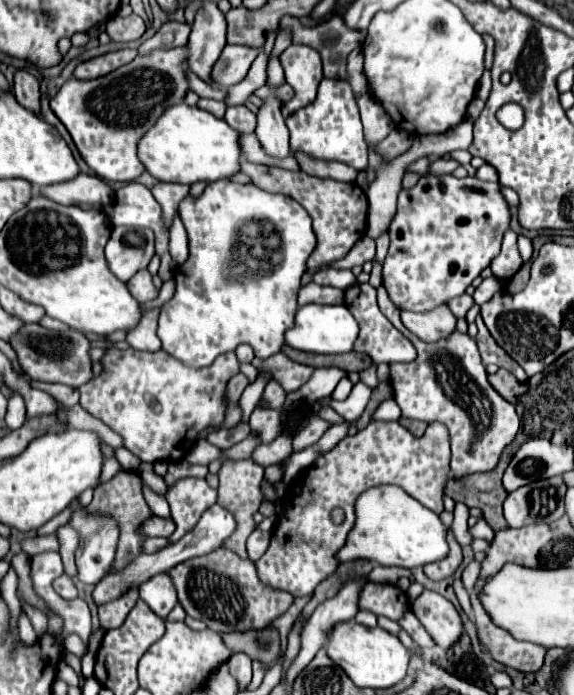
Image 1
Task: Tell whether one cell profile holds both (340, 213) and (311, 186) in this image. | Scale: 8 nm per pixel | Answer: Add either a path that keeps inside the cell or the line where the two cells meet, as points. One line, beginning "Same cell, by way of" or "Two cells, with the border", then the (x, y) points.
Same cell, by way of (326, 198)

